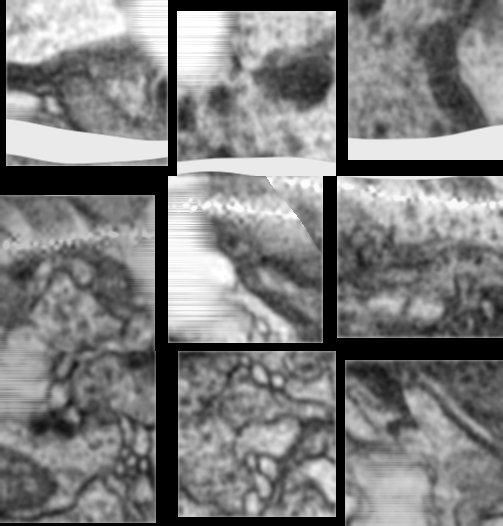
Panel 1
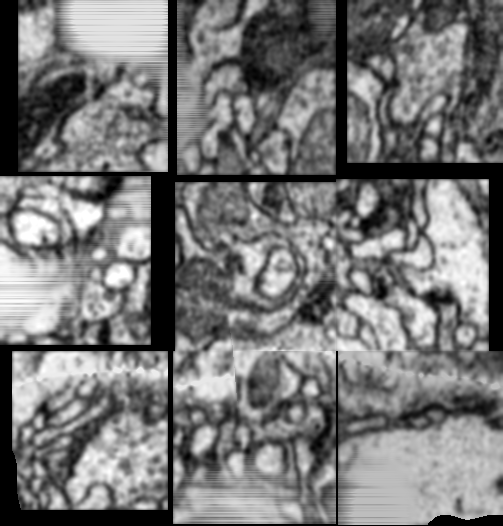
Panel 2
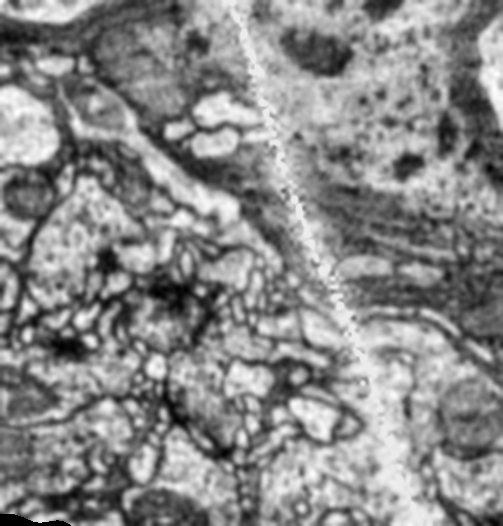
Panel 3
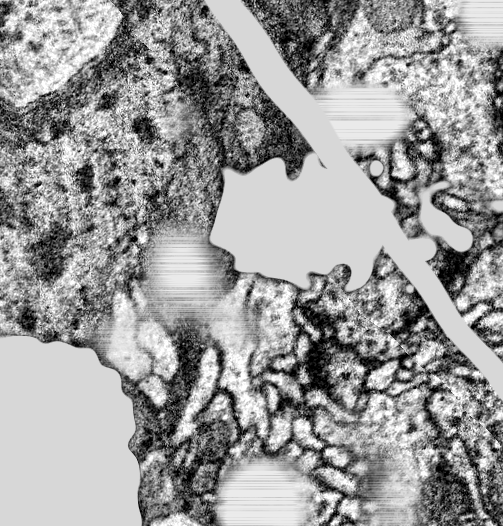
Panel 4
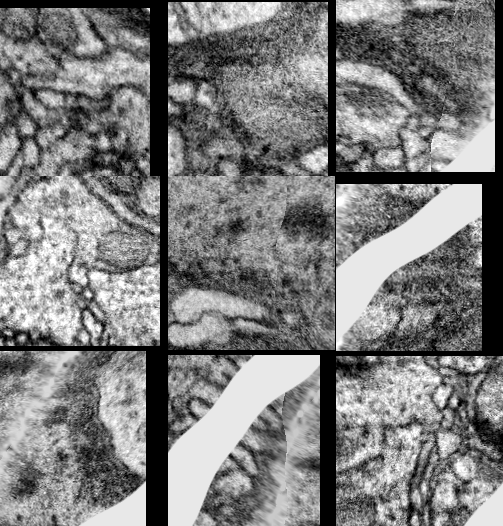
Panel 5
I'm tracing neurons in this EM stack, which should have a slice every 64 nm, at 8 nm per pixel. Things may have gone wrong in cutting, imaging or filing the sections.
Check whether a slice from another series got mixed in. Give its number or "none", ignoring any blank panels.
2

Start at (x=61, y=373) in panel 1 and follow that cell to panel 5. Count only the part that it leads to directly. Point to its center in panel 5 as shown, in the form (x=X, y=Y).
(x=27, y=126)

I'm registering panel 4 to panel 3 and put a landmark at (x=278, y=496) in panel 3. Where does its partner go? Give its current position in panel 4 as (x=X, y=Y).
(x=501, y=188)

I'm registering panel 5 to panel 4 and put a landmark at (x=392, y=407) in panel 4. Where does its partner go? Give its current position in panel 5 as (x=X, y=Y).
(x=425, y=391)

